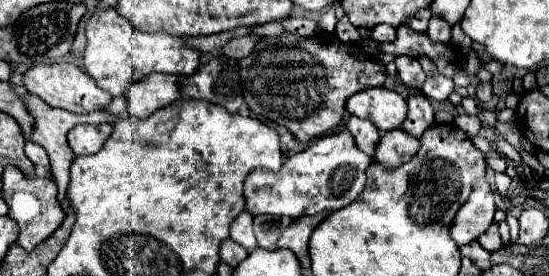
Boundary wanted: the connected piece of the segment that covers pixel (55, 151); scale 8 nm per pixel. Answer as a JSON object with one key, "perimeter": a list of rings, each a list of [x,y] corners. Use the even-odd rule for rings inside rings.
{"perimeter":[[[28,92],[24,96],[20,96],[20,98],[26,104],[26,108],[30,110],[30,116],[34,120],[34,130],[30,134],[30,140],[40,144],[48,152],[52,176],[54,176],[54,182],[58,184],[58,198],[60,198],[62,206],[68,206],[68,200],[64,200],[64,198],[66,198],[66,188],[68,188],[68,182],[70,182],[70,164],[74,160],[74,152],[70,150],[70,146],[66,142],[66,134],[74,126],[86,124],[86,120],[100,120],[100,116],[98,116],[98,112],[90,112],[86,116],[78,116],[78,114],[72,114],[72,112],[66,112],[66,110],[56,110],[56,108],[48,106],[44,100],[40,100],[40,98],[36,98],[34,94],[28,94]]]}

